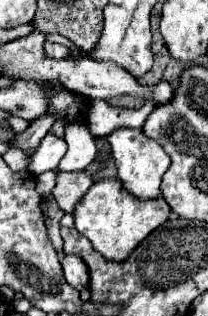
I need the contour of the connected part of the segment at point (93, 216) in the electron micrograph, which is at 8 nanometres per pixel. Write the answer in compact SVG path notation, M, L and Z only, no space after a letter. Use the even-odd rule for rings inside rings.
M101 179L95 181L93 187L79 199L73 211L73 219L75 219L75 229L93 243L95 251L99 251L105 259L125 261L131 255L131 251L153 229L157 229L167 221L169 213L171 207L167 205L165 199L139 201L123 189L119 179Z

